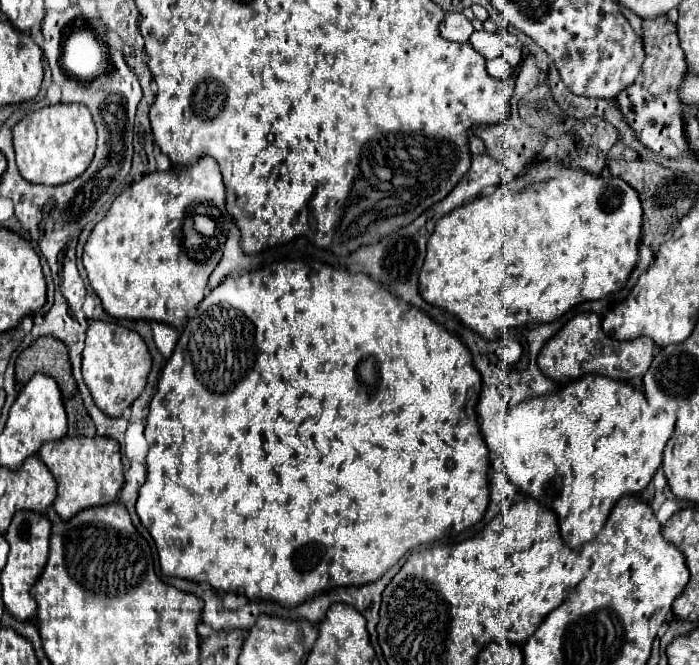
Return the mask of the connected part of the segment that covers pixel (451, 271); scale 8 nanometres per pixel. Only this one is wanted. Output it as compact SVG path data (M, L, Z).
M535 155L533 163L525 167L525 173L519 173L511 183L499 185L493 193L477 197L475 201L443 215L435 223L435 231L427 243L427 257L419 274L421 297L435 307L443 307L455 313L471 331L477 331L485 339L497 339L499 335L503 336L507 329L519 327L519 325L551 323L559 319L573 305L585 303L585 301L597 301L613 291L619 291L625 285L629 273L633 271L639 259L641 225L643 225L643 209L639 203L639 195L621 177L597 177L583 171L573 171L571 167L557 163L557 159L543 159L541 155Z

